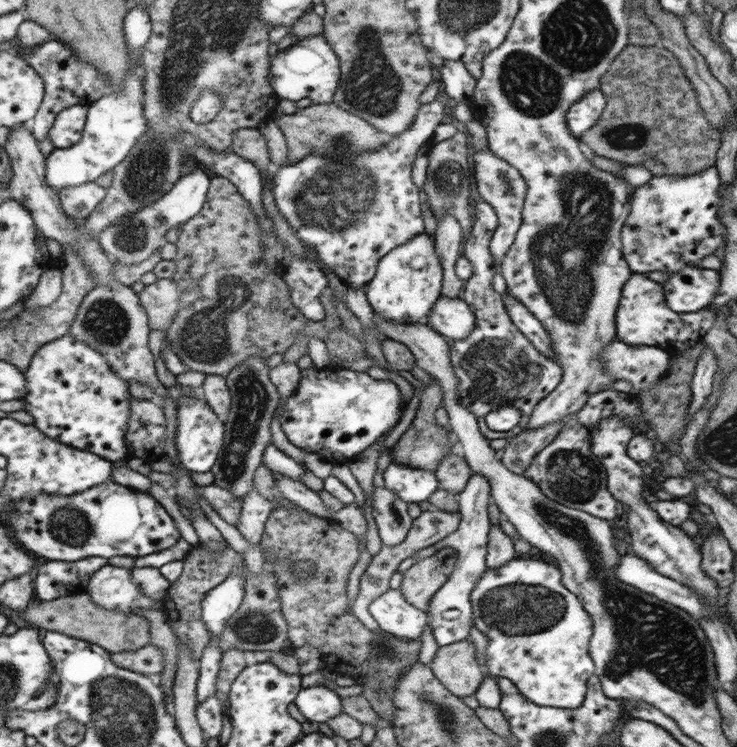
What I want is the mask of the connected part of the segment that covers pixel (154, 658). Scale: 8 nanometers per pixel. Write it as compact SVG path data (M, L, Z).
M154 644L135 651L111 653L111 660L118 668L131 670L142 675L161 674L164 671L164 652Z

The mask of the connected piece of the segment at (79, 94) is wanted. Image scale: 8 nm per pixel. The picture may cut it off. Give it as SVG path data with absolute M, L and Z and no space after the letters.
M51 40L45 44L36 45L35 48L23 48L23 58L43 79L45 85L42 105L29 123L37 142L46 140L56 116L62 110L70 109L78 104L90 106L95 100L110 93L107 78L102 76L103 73L96 71L93 64L78 61L67 46L60 41Z

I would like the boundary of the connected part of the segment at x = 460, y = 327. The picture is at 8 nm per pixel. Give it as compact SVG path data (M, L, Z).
M440 296L430 310L426 325L434 325L436 331L452 340L464 340L476 327L476 315L466 301Z

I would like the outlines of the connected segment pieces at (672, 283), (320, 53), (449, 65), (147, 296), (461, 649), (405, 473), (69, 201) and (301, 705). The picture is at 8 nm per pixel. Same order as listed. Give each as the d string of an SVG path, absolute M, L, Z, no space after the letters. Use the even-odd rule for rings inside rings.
M684 267L662 283L668 308L674 312L696 312L710 306L720 285L719 270Z
M323 33L295 39L290 48L269 58L269 63L274 100L284 98L297 103L302 98L310 98L314 105L332 102L339 86L341 71L338 56L332 51Z
M445 60L442 68L436 72L446 85L445 95L471 105L477 81L468 73L464 63L460 60Z
M161 278L146 285L139 295L140 304L146 309L149 328L166 332L180 308L178 283Z
M460 640L439 647L431 663L436 678L453 694L464 698L472 696L484 679L476 659L476 644Z
M391 462L383 473L386 488L406 503L428 500L440 487L433 472Z
M93 181L63 189L57 194L64 213L77 220L84 220L104 200L107 190Z
M322 684L301 687L293 703L306 720L326 722L342 711L342 700L337 693Z

